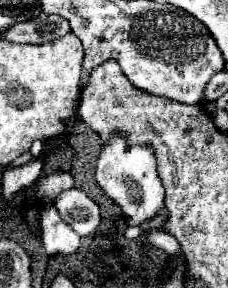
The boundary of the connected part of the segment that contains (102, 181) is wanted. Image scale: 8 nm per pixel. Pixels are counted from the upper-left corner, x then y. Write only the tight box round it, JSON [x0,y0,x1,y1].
[95,132,163,226]

